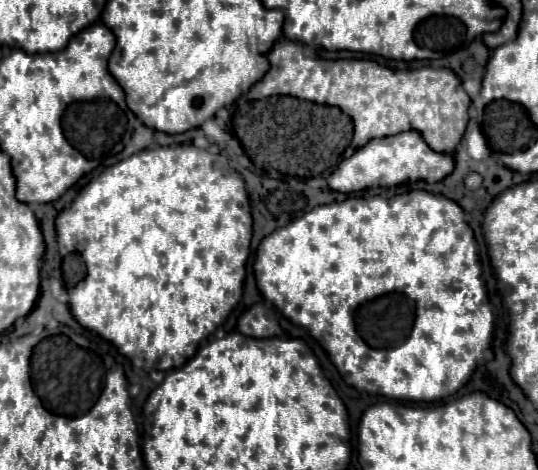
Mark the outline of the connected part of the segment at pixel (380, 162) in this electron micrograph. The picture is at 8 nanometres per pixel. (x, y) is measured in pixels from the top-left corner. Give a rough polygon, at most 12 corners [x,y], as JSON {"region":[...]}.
{"region":[[411,129],[369,141],[327,179],[329,189],[435,183],[455,167]]}

